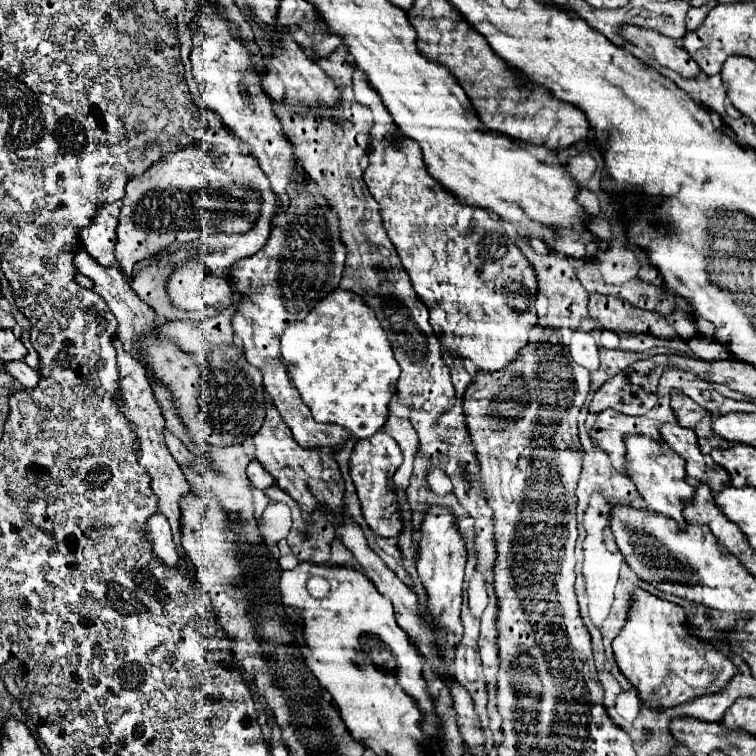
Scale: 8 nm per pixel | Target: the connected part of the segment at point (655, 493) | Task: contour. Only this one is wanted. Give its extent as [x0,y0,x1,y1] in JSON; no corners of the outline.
[624,436,694,530]

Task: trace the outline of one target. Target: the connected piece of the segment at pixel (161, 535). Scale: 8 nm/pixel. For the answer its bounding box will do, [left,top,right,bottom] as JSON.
[144,512,178,568]

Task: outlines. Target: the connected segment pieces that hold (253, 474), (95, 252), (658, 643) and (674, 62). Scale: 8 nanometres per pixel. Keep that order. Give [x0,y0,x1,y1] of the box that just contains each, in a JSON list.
[[248,460,274,490],[80,202,122,268],[612,586,736,708],[620,26,702,80]]

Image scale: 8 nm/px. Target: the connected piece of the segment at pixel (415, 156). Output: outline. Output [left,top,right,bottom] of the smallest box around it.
[364,136,538,374]

